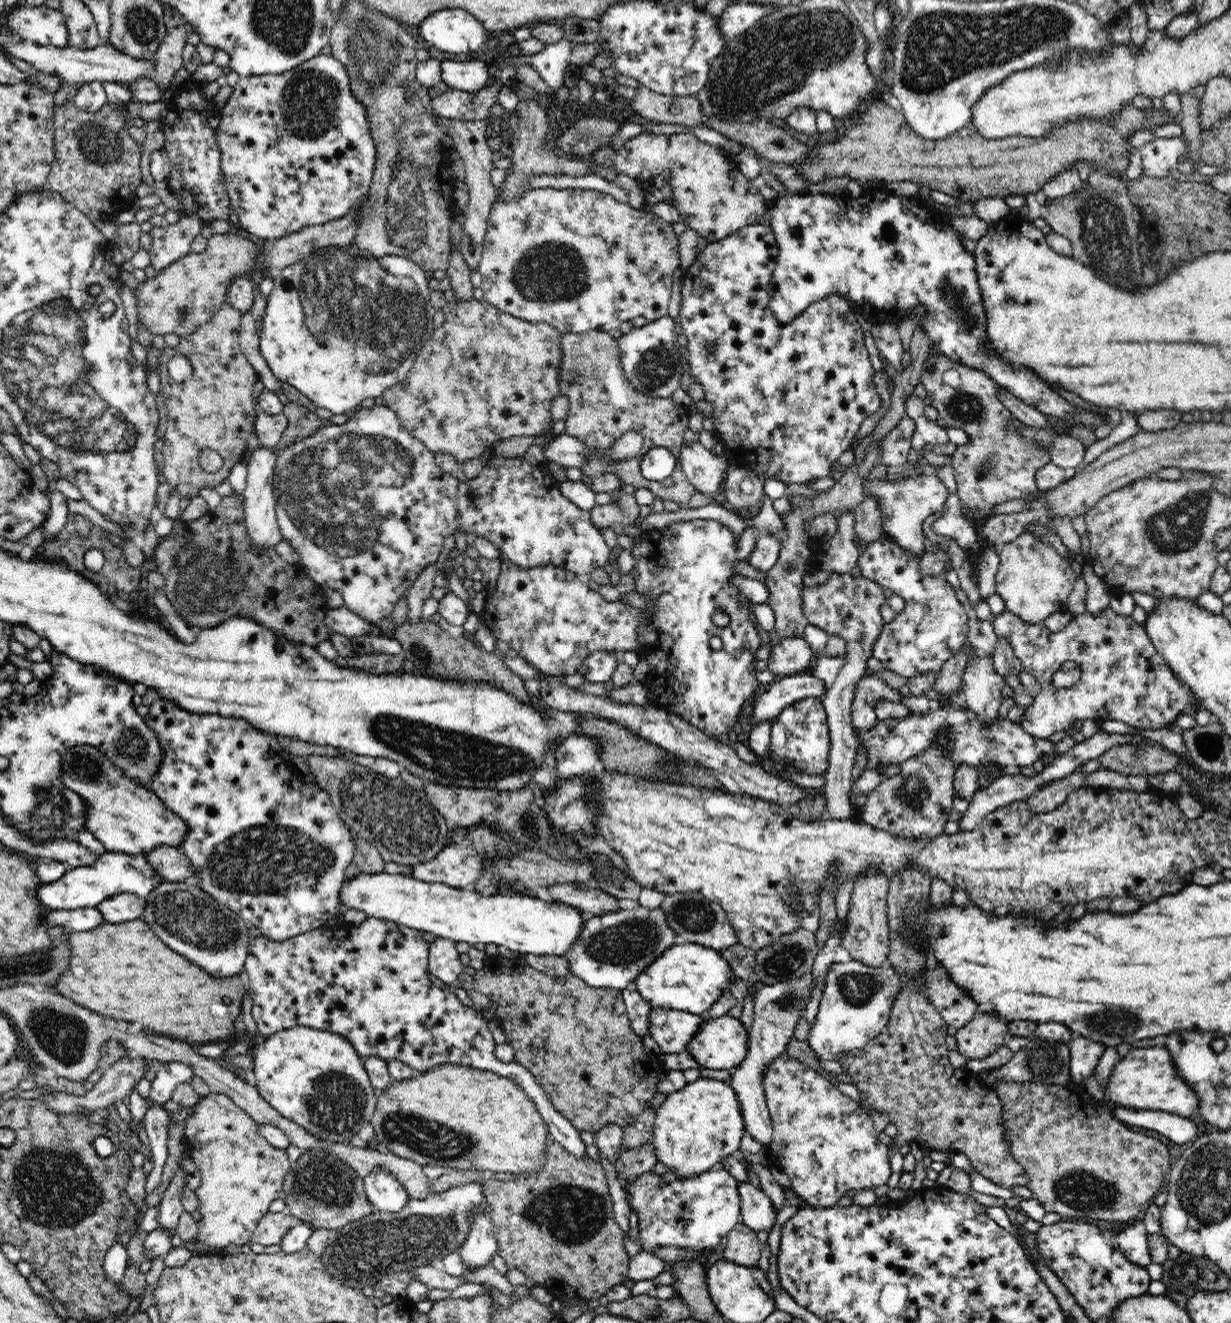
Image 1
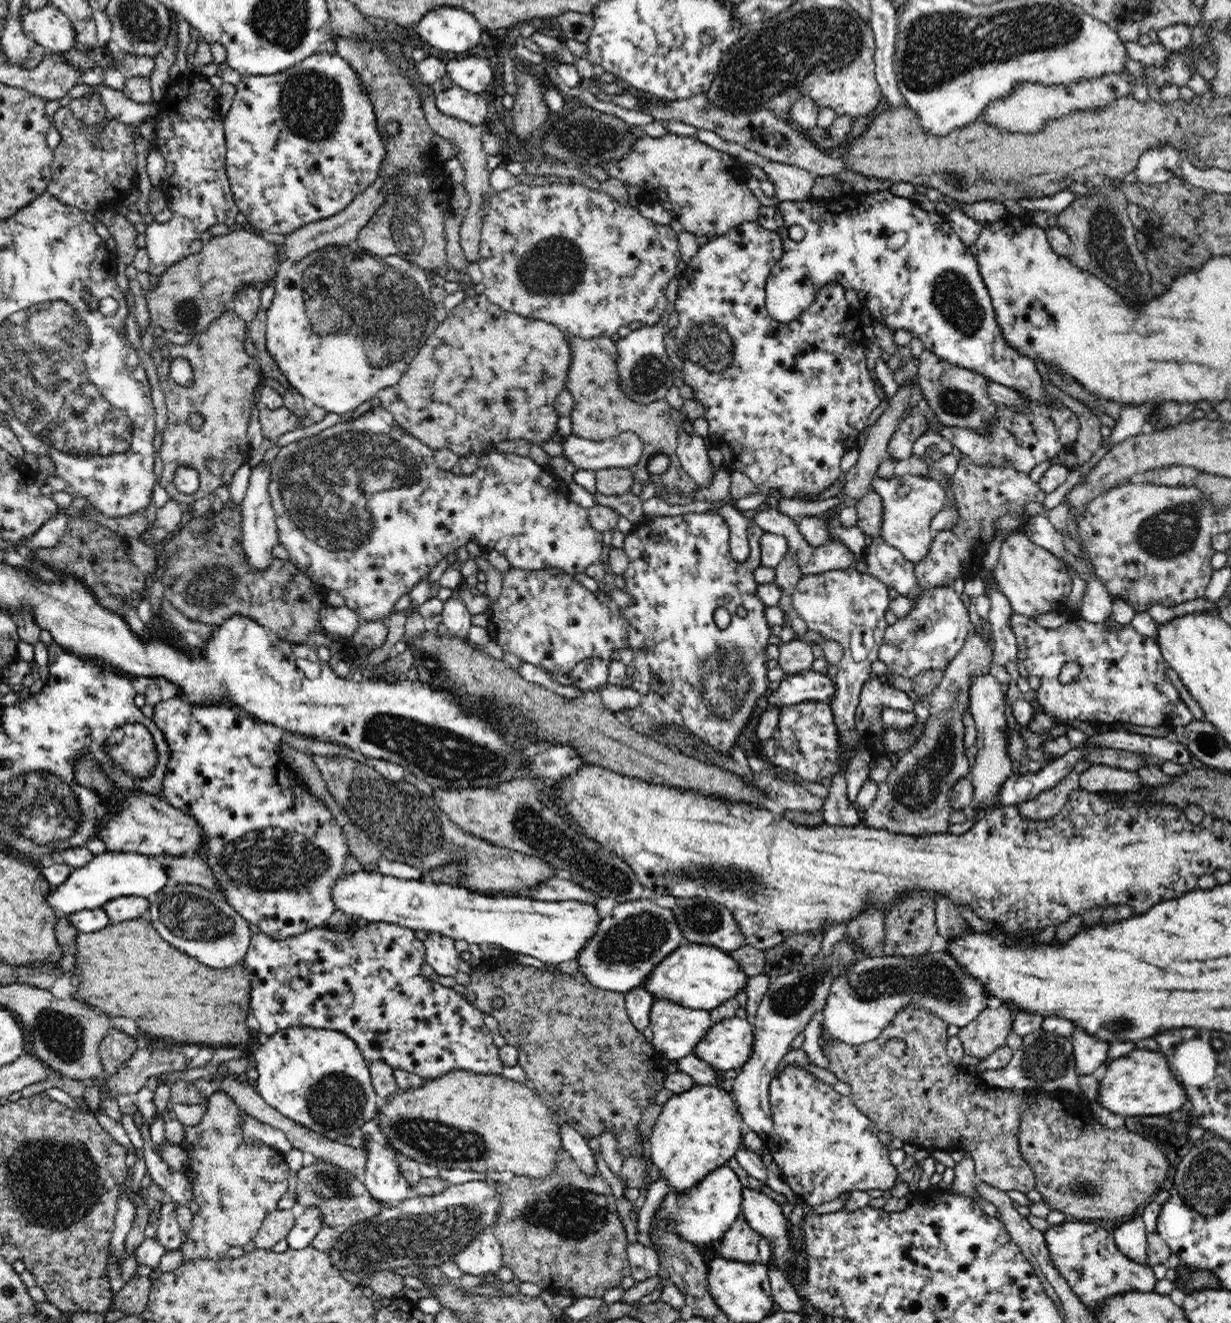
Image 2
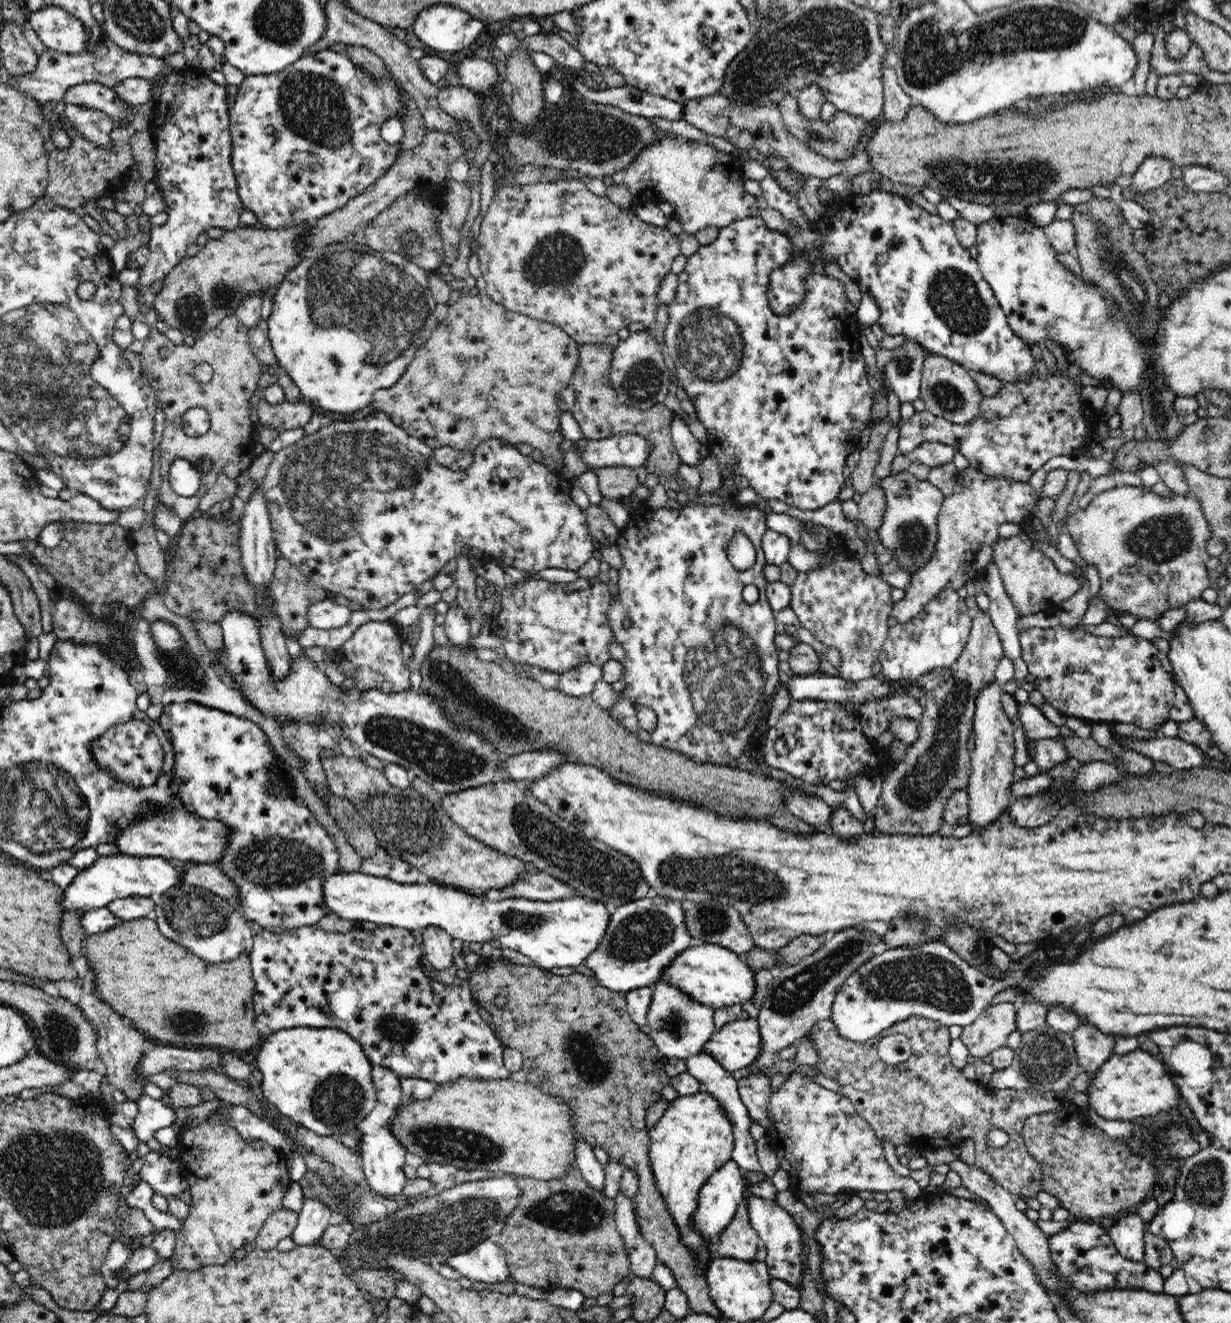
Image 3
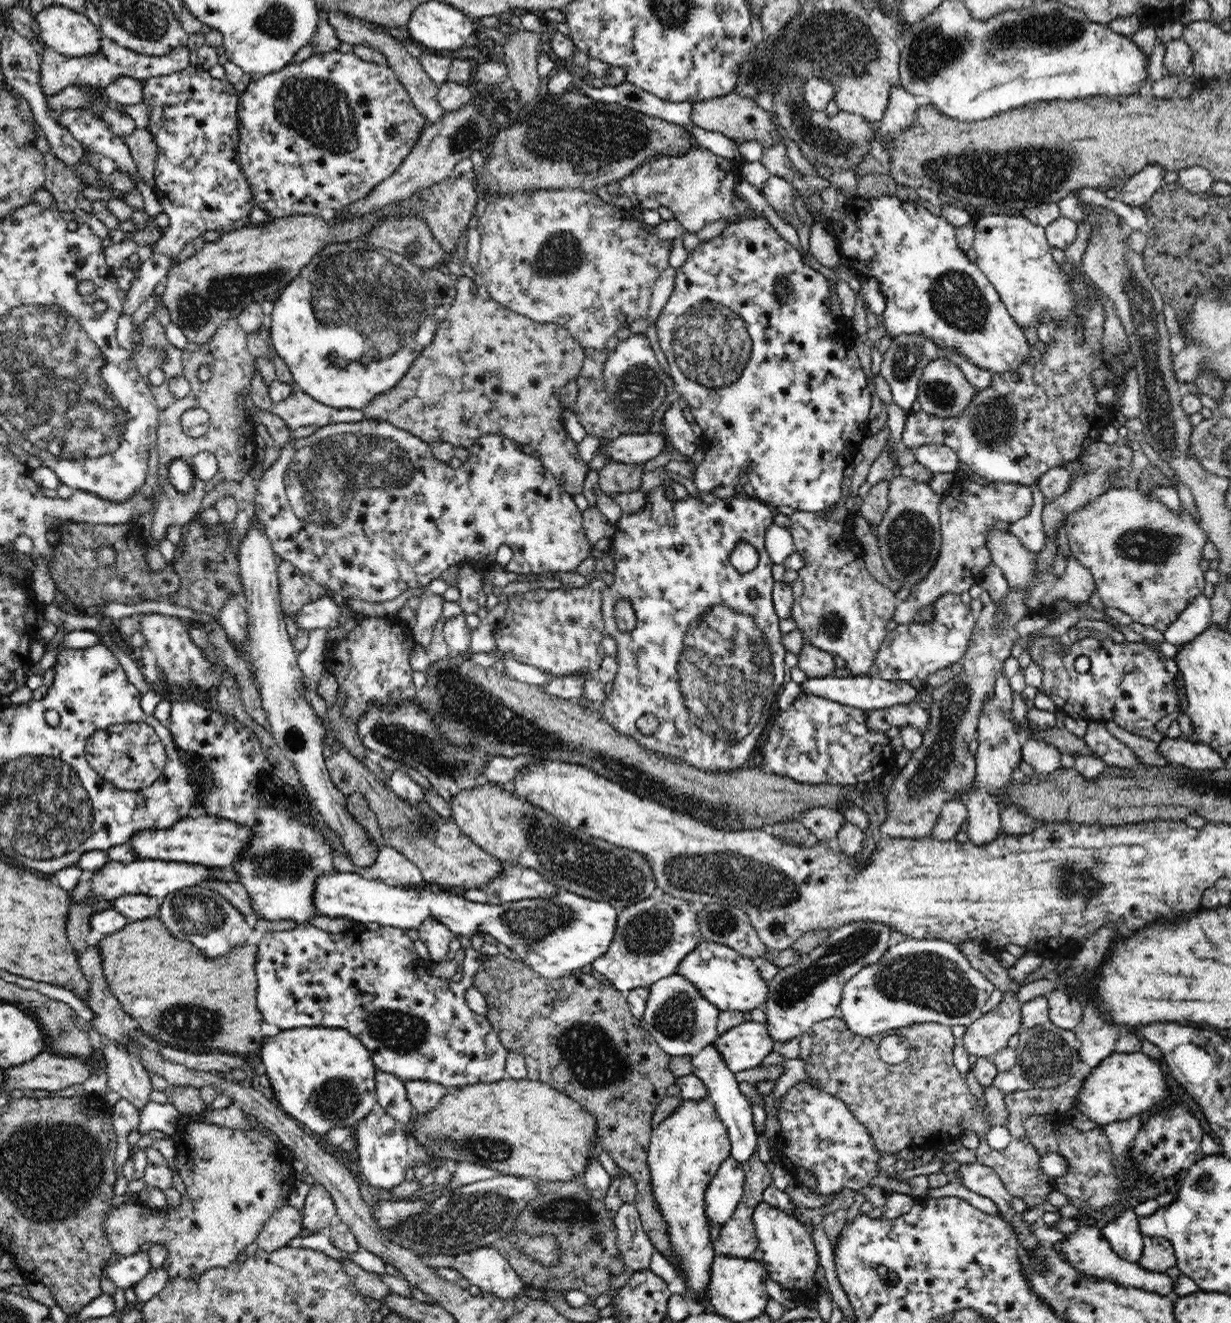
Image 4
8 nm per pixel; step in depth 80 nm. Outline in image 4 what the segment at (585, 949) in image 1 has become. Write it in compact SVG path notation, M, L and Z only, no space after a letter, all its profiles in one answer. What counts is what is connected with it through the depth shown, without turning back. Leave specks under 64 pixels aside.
M666 893L627 906L622 912L617 913L616 924L609 950L593 960L592 966L596 972L605 976L616 990L623 993L635 988L652 986L653 982L674 974L682 959L700 944L697 912L690 909L690 901L682 897L674 898Z

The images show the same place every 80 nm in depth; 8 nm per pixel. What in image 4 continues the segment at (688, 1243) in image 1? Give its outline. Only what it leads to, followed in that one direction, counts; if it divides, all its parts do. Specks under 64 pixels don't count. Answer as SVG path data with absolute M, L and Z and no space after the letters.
M728 1156L712 1177L705 1192L706 1217L711 1226L722 1226L734 1215L744 1194L745 1172L742 1163Z

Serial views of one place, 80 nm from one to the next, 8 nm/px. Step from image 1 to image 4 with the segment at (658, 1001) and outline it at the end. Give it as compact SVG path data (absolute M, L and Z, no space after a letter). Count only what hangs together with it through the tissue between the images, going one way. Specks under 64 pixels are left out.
M700 942L682 959L675 973L687 978L702 996L714 1003L720 1011L738 1010L745 1013L758 1007L764 1008L768 987L759 973L759 962L743 957L729 946L715 942Z

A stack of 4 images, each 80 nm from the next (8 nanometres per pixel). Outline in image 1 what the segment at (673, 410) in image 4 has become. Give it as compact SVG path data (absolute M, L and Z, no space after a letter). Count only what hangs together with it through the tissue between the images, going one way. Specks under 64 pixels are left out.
M697 439L690 444L680 446L680 460L678 461L690 484L695 490L706 496L718 498L725 490L724 471L731 460L723 454L721 457L713 455Z

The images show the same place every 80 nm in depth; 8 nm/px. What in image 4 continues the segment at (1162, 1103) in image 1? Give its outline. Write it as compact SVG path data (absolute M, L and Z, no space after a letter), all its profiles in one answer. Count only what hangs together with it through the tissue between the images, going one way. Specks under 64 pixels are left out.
M1142 1051L1132 1054L1114 1052L1089 1070L1074 1106L1090 1118L1089 1121L1104 1127L1110 1122L1142 1115L1161 1102L1170 1103L1172 1086L1162 1060L1153 1059Z

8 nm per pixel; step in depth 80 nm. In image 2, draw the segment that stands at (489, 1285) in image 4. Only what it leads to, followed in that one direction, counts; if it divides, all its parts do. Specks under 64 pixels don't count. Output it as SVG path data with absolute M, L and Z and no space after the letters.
M486 1227L470 1244L455 1254L452 1260L463 1274L484 1275L496 1273L503 1266L503 1252L493 1227Z

